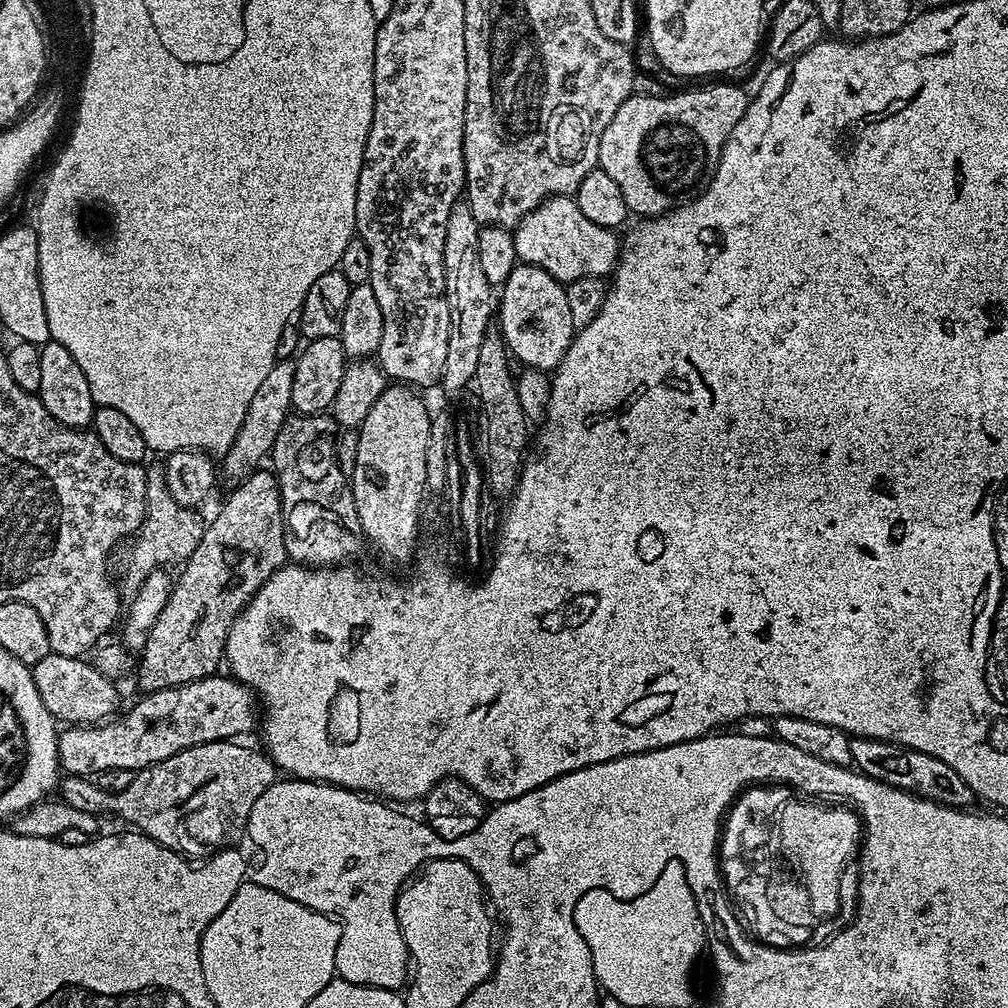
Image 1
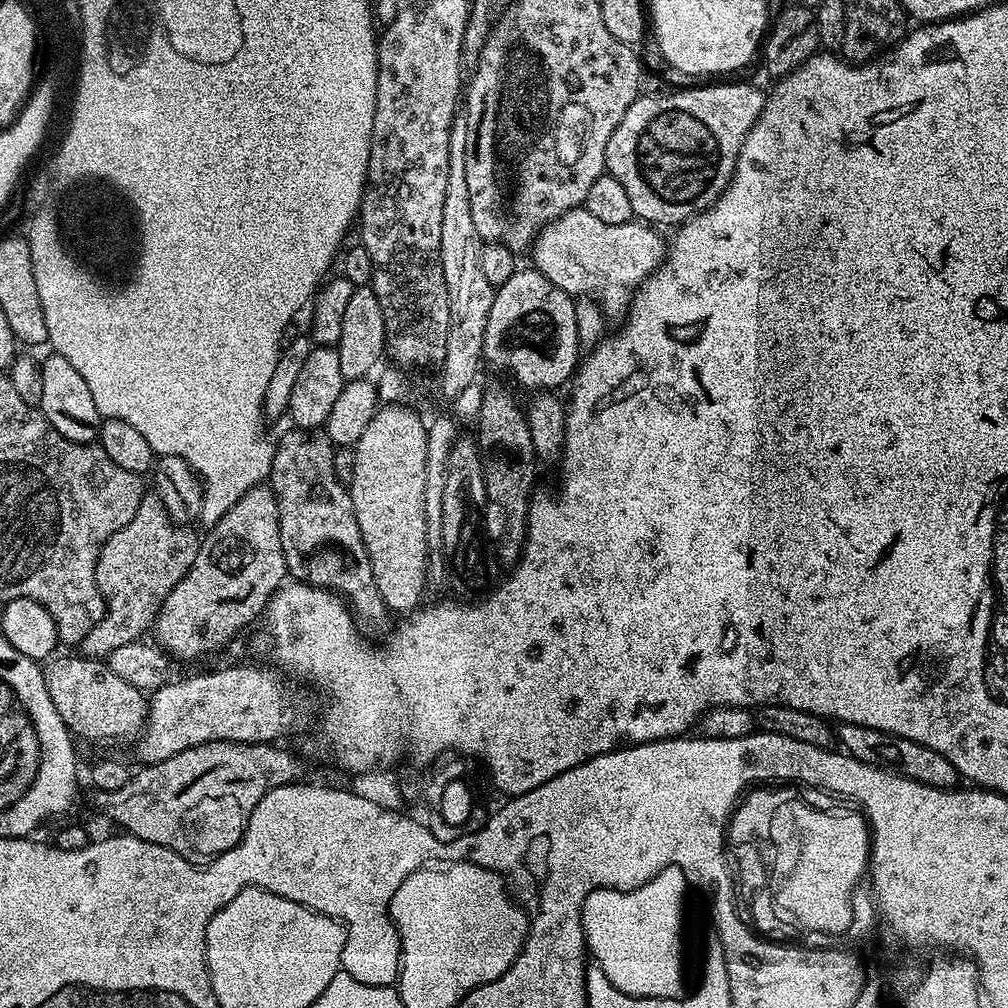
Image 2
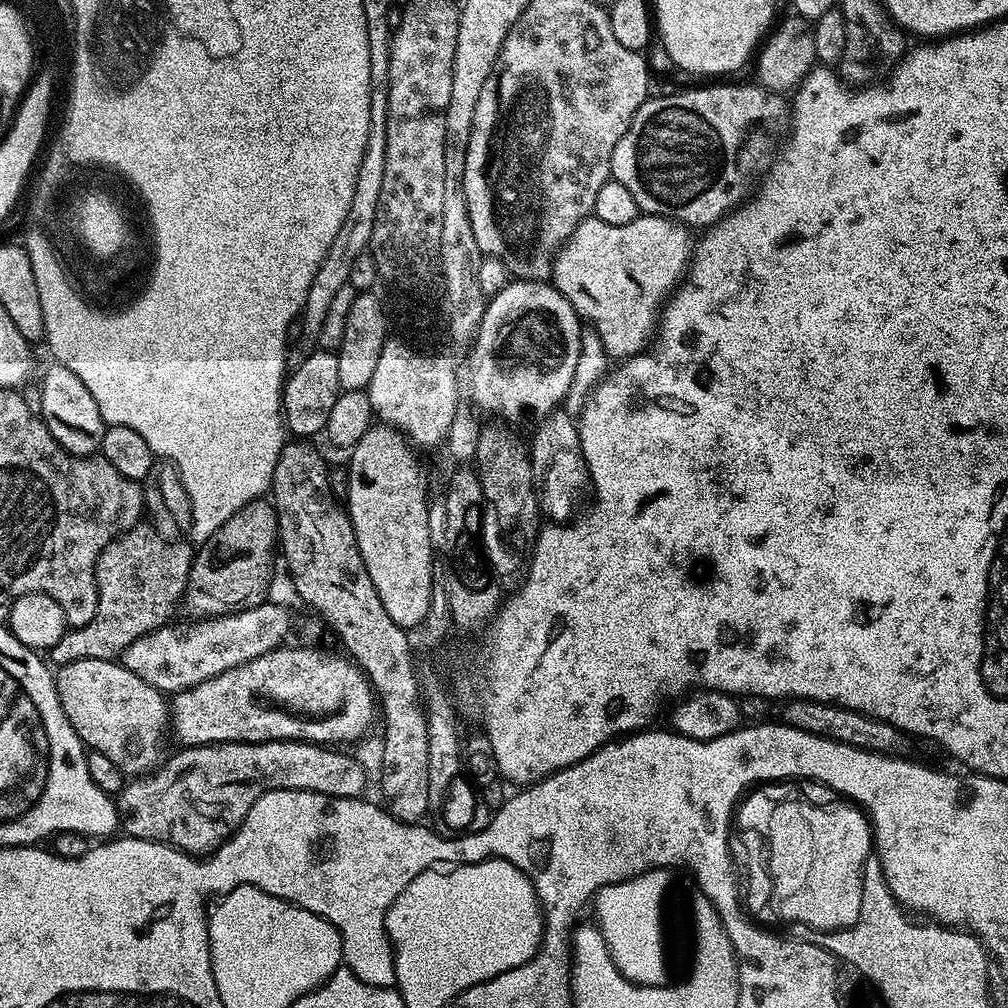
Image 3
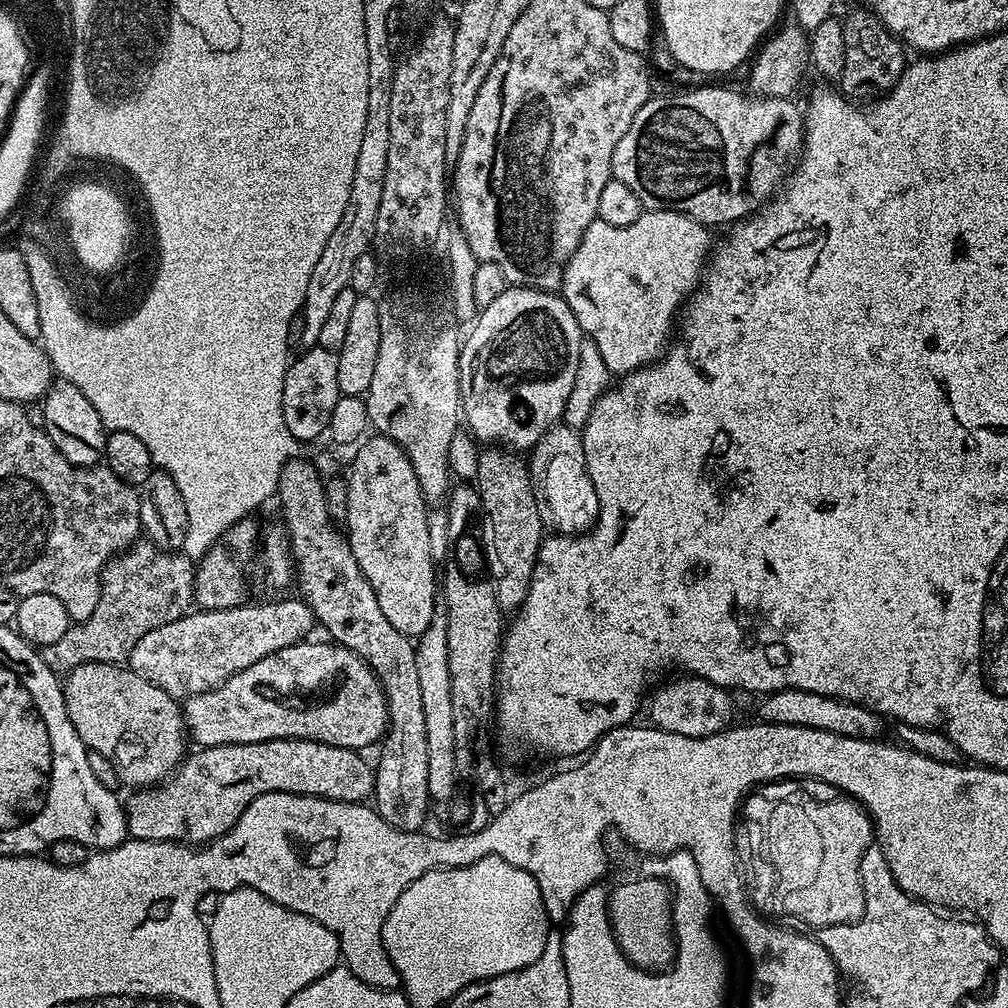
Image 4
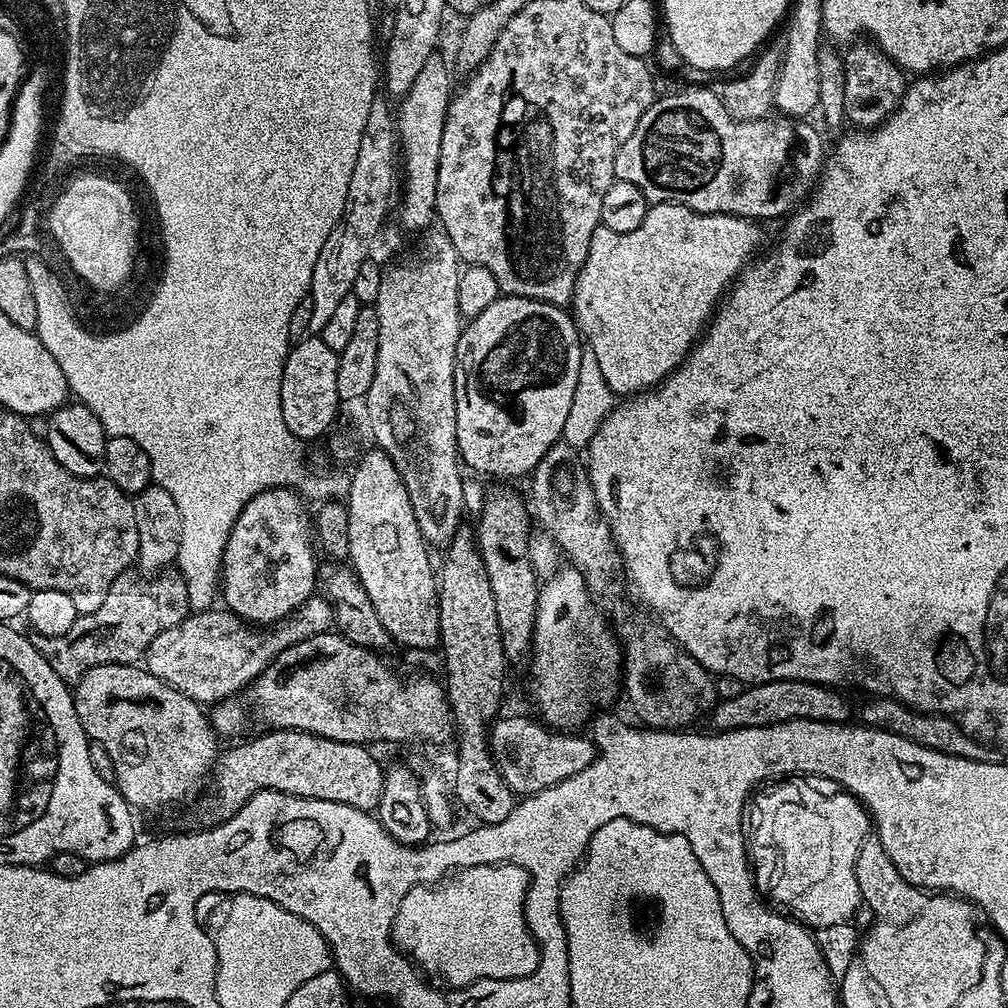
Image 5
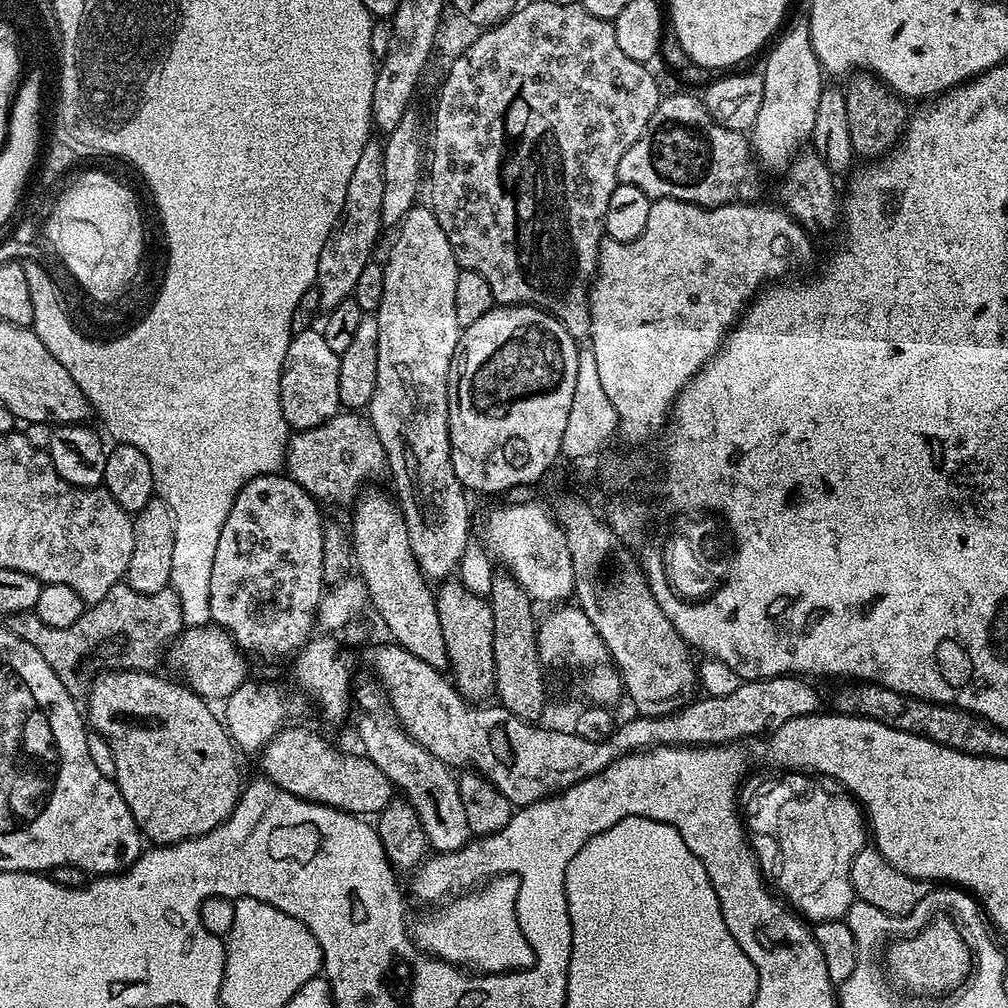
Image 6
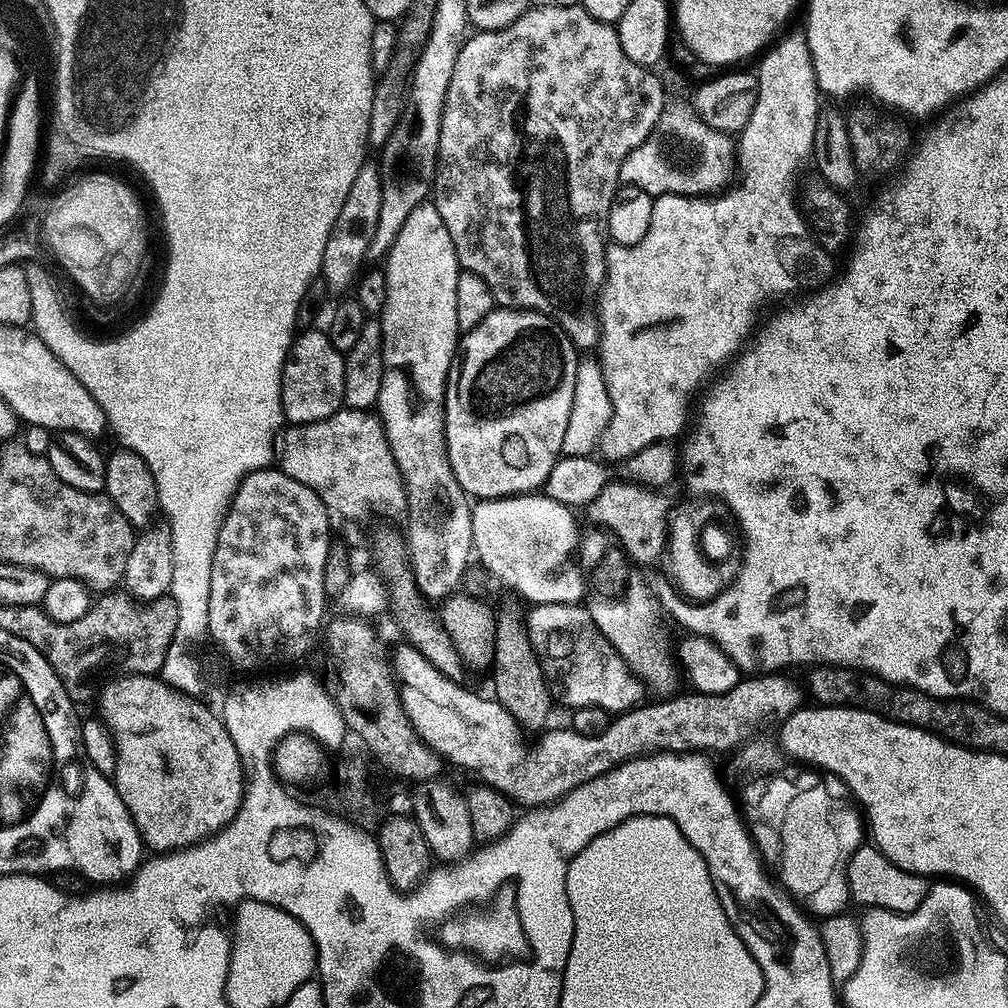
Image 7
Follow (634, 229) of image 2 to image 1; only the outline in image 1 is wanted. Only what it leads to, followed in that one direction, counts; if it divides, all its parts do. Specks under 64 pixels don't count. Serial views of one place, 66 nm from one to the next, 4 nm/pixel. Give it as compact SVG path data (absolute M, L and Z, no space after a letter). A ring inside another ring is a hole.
M571 195L549 196L530 214L523 216L512 232L517 261L538 266L561 282L607 277L615 269L622 247L616 235L617 233L611 228L594 226L594 222L590 222L590 218L586 218L586 214L578 210L575 199Z

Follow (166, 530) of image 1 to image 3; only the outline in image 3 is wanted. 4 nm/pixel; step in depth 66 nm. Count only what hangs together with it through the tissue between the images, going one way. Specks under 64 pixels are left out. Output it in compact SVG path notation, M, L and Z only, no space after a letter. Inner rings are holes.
M141 522L128 532L115 536L98 554L96 559L96 593L98 606L94 618L86 626L65 631L63 638L50 649L53 665L69 664L75 660L116 660L120 658L132 642L148 635L156 629L165 627L172 611L183 601L188 585L188 575L192 569L194 548L183 539L168 540L156 531L155 527Z

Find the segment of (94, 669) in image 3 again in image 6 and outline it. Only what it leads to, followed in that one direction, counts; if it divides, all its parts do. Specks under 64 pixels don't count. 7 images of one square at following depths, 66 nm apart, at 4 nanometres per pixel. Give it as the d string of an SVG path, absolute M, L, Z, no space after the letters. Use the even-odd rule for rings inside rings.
M117 670L101 672L88 690L86 720L91 731L101 736L114 754L114 783L136 827L145 841L156 846L177 844L205 836L231 816L240 798L242 783L236 769L237 749L221 717L211 712L209 701L197 696L190 687L179 688L168 680L159 680L151 671Z

